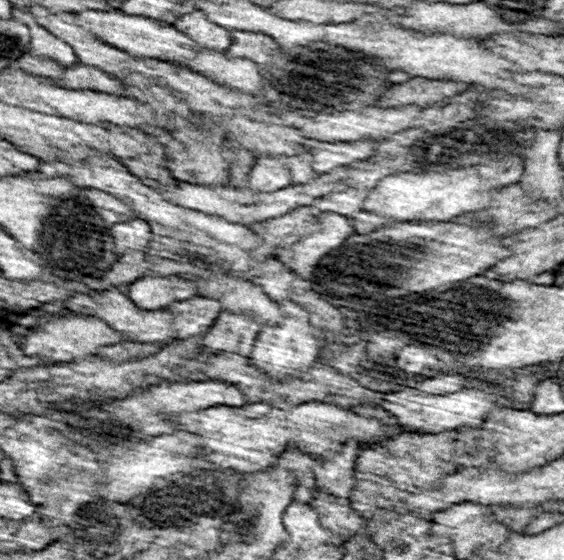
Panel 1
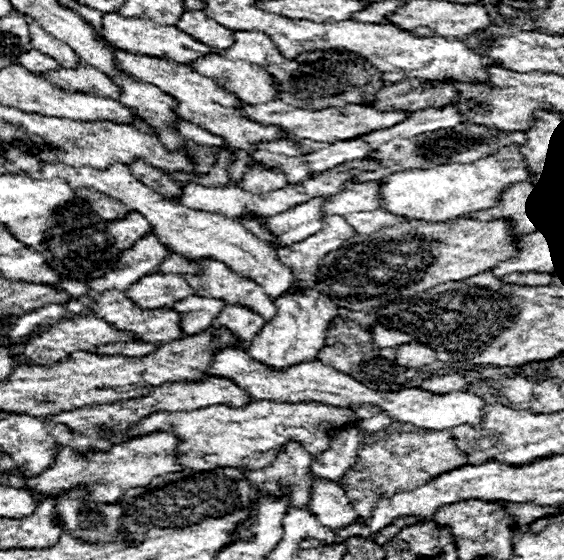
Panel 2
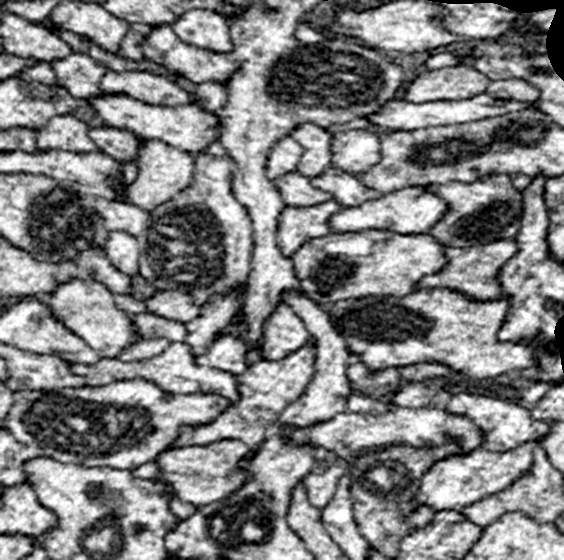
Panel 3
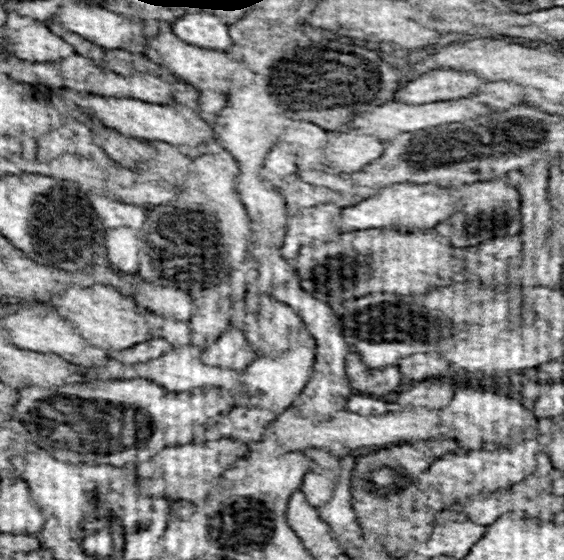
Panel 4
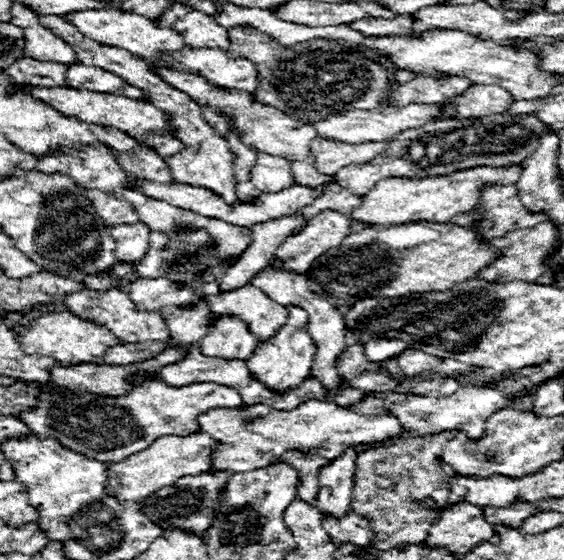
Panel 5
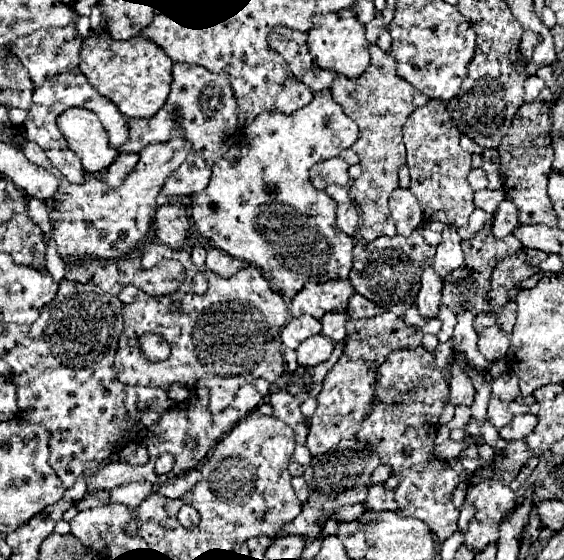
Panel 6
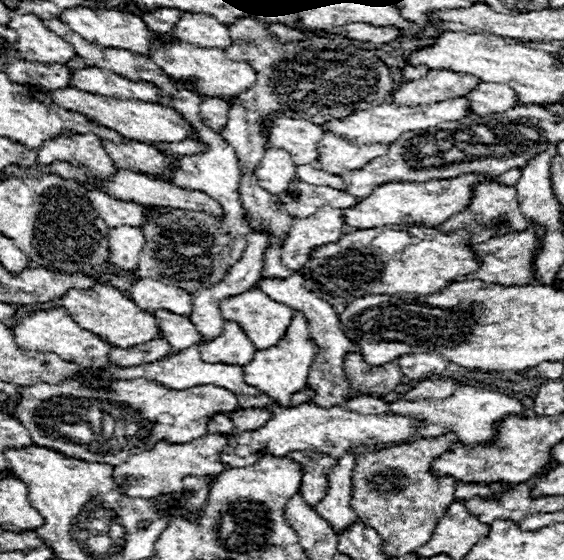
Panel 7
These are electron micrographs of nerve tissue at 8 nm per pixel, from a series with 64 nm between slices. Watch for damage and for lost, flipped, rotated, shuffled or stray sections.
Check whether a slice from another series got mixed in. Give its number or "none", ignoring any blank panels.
6

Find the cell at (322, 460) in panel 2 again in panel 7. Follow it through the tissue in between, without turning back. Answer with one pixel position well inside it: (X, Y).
(336, 508)

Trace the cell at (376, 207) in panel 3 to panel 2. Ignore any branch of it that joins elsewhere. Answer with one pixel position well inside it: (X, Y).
(443, 195)

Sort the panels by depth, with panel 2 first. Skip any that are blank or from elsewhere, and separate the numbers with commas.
2, 1, 5, 7, 4, 3

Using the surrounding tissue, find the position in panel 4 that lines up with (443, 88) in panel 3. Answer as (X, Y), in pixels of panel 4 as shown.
(443, 88)

